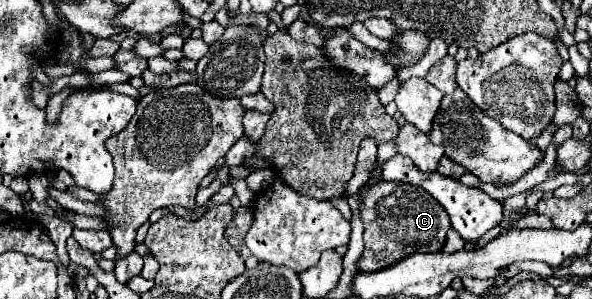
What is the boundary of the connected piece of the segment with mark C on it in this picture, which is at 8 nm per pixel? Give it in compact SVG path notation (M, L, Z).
M377 182L375 186L367 188L361 204L361 220L367 232L367 262L359 262L361 272L383 270L407 254L441 252L451 228L447 212L443 206L439 206L439 202L435 202L435 198L431 198L431 194L403 182Z

